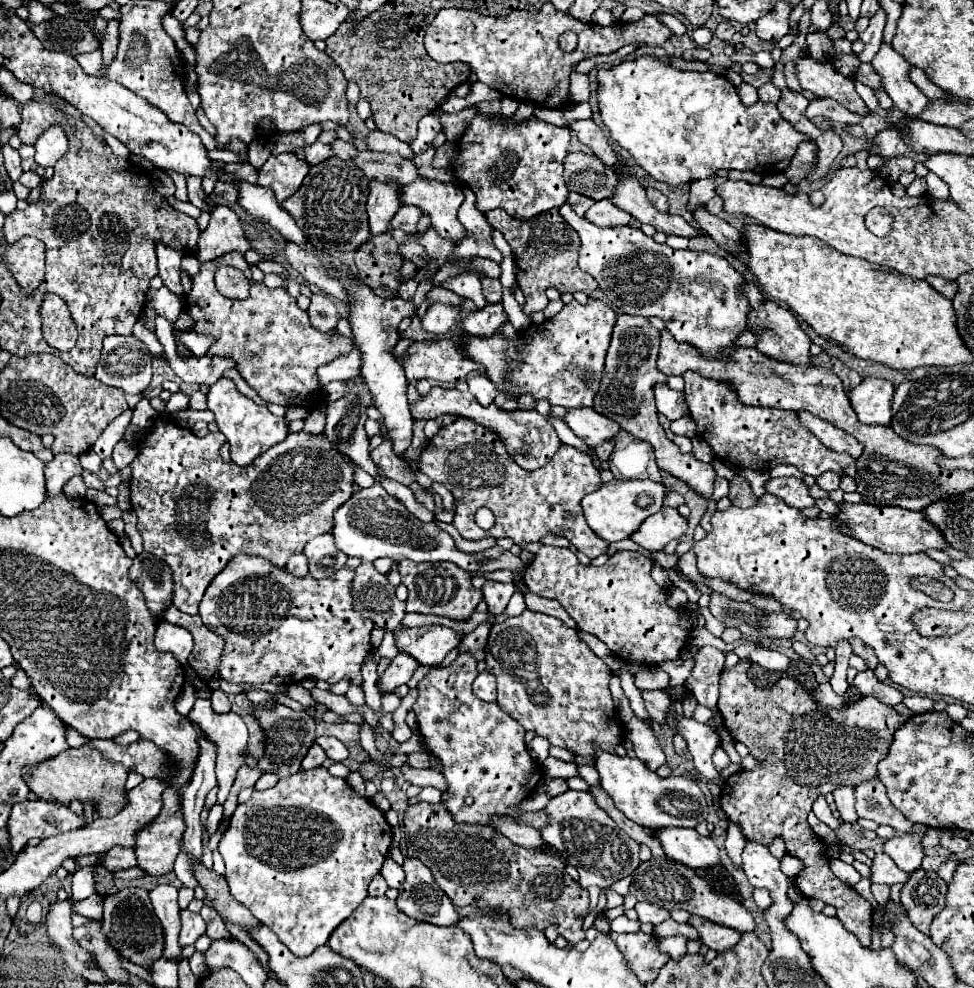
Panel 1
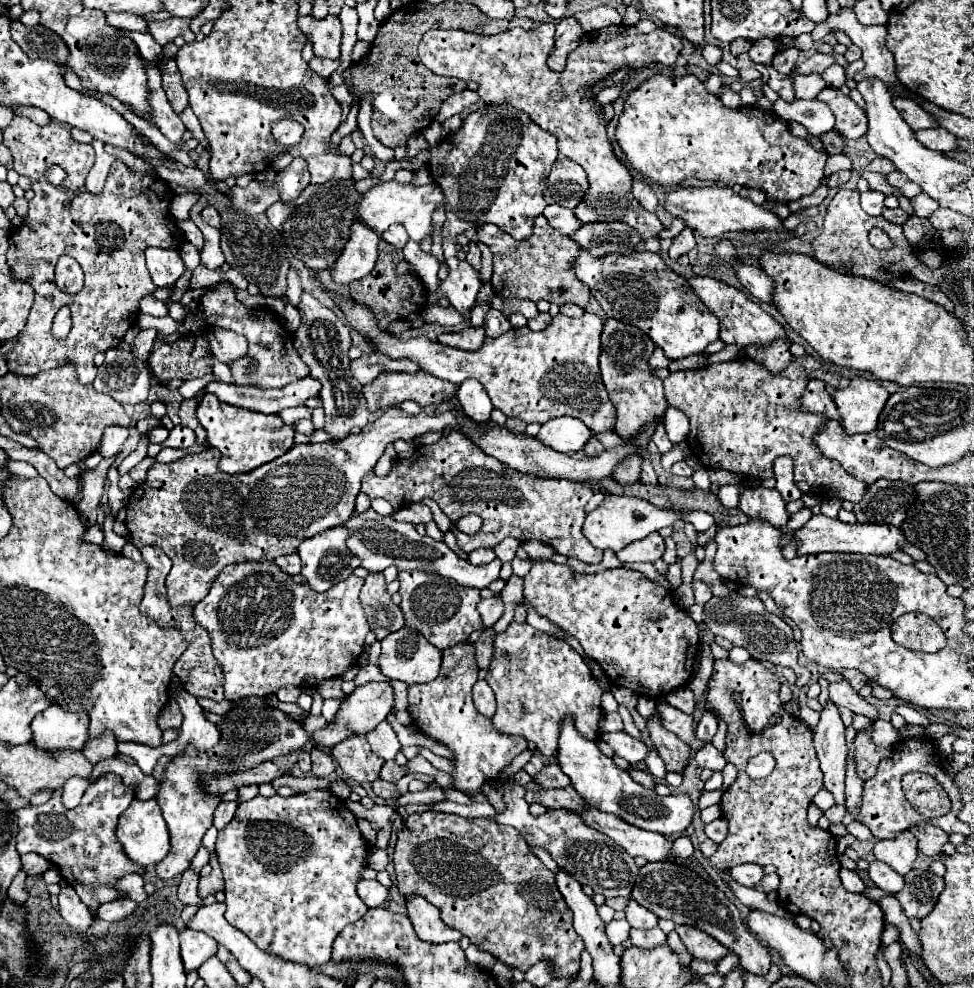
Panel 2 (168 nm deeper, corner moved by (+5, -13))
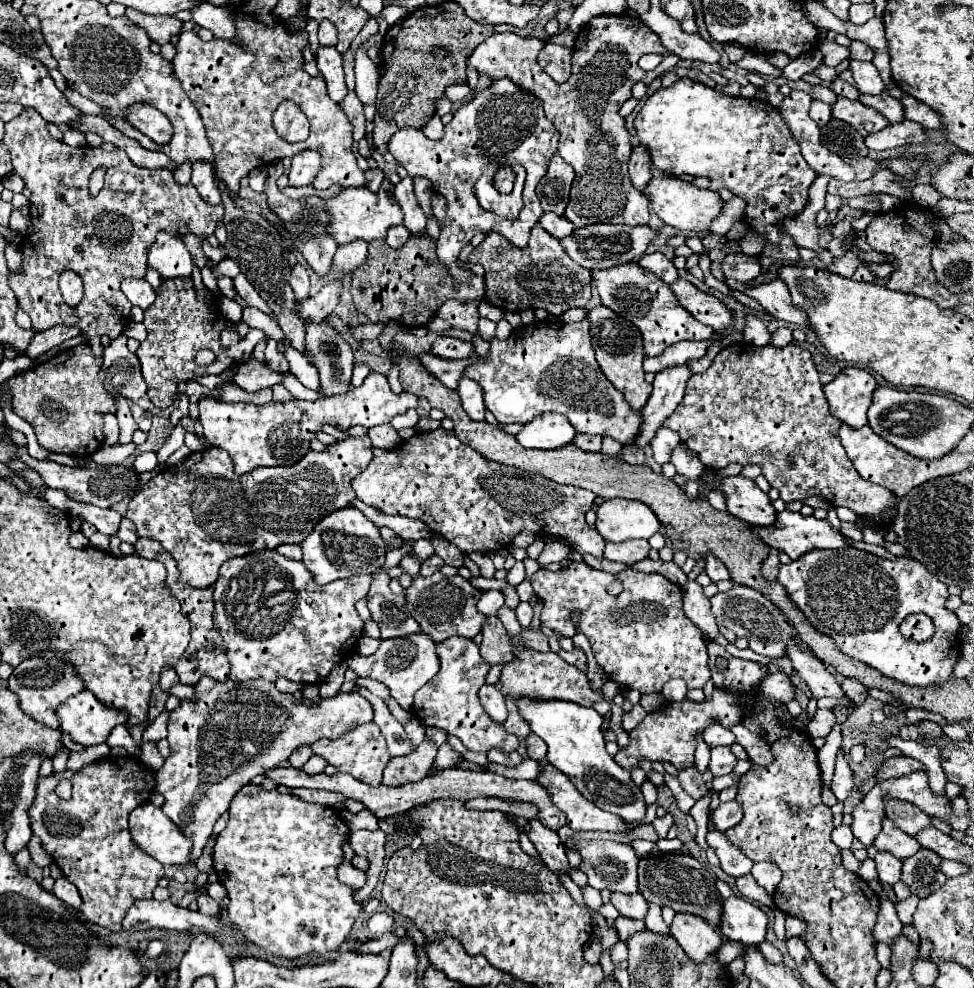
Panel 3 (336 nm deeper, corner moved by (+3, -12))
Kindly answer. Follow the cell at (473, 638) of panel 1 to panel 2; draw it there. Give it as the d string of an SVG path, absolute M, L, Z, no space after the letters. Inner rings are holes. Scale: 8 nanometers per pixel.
M484 629L482 635L478 637L478 641L474 643L474 649L476 649L476 665L480 669L488 669L488 665L490 665L492 641L494 641L494 631L492 629Z

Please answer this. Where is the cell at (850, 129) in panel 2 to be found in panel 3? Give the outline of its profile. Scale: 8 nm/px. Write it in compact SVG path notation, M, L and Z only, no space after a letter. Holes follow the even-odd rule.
M838 96L836 104L832 106L832 116L842 120L842 122L848 122L862 136L874 134L876 130L882 130L886 124L890 124L888 118L884 118L876 110L860 104L858 100L848 100L848 98L842 98L842 96Z

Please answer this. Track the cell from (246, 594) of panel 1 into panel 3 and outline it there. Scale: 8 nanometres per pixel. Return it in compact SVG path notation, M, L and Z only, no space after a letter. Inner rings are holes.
M258 550L226 560L220 568L220 578L214 584L214 622L228 646L228 660L232 666L228 678L236 682L252 678L266 678L274 682L278 676L284 676L298 684L320 684L332 666L352 656L362 636L364 622L354 604L368 594L370 578L372 576L366 574L354 574L346 580L318 586L302 560L290 560L278 554L278 550Z

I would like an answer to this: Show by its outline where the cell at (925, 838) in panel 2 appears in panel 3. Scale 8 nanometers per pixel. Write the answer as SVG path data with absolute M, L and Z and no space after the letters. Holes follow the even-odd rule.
M886 798L886 814L898 828L908 832L910 836L916 836L922 828L932 826L928 814L918 810L918 806L898 798Z

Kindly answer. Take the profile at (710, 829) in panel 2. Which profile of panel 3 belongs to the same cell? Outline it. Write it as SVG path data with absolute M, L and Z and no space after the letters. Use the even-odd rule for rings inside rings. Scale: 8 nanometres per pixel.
M738 800L724 802L712 812L712 818L714 818L716 830L724 832L724 830L728 830L730 826L734 826L736 822L742 820L742 806L738 806Z

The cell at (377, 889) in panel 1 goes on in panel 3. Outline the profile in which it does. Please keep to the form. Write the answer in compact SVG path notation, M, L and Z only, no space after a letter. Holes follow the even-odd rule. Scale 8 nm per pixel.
M342 860L342 866L338 866L338 880L350 888L360 888L366 880L362 870L356 870L348 860Z

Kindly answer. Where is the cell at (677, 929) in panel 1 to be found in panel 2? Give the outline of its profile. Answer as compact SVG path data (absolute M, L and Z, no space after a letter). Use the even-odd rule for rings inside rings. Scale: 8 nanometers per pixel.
M654 927L654 929L630 929L630 939L632 939L632 945L636 947L642 947L642 949L650 949L650 947L656 947L660 943L666 943L666 935L662 933L660 927Z

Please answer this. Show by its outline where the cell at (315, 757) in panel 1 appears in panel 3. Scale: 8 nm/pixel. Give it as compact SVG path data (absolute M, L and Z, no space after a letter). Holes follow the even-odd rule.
M300 746L298 750L294 750L294 754L290 754L288 762L290 762L294 768L302 768L302 766L308 762L310 756L312 756L310 746Z

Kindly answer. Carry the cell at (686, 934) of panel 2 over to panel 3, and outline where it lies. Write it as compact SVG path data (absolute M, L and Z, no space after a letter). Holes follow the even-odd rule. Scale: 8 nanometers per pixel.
M676 914L672 920L672 938L694 962L704 962L722 946L722 936L704 918L696 914Z

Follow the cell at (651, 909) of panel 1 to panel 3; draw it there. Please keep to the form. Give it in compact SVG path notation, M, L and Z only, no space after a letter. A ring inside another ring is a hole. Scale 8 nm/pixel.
M612 892L610 902L614 904L614 908L626 916L626 918L634 918L634 920L644 920L646 916L646 900L642 898L642 894L622 894L622 892Z

